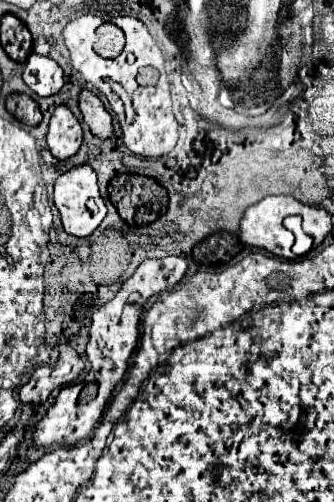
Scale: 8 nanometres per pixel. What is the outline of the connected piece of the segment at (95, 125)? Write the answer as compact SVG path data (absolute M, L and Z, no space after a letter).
M82 89L78 95L78 107L80 113L84 115L86 125L92 129L96 137L100 139L112 137L112 117L96 93Z

